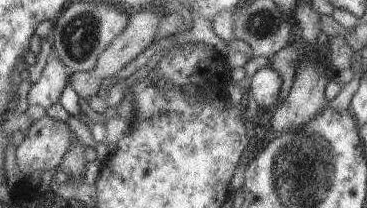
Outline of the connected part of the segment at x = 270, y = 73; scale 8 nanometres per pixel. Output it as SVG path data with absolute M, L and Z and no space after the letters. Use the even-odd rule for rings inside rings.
M271 66L259 69L250 84L250 91L259 105L259 110L272 109L279 101L279 93L283 86L283 79Z

